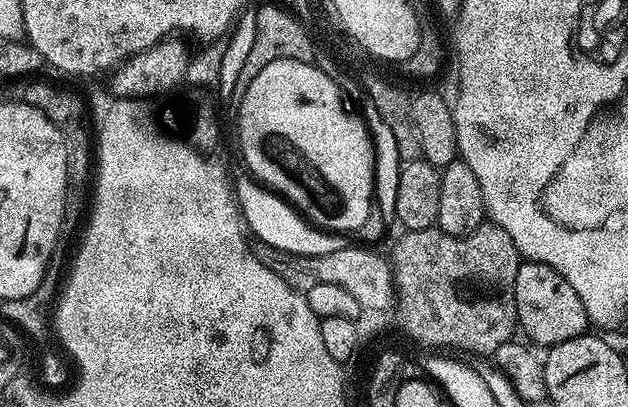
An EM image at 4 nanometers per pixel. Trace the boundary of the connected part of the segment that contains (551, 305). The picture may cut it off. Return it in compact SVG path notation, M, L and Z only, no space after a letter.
M522 260L519 275L515 275L513 290L520 332L525 332L524 336L534 346L552 347L567 339L582 336L588 330L585 328L590 328L591 322L583 307L583 299L579 299L575 287L571 287L571 283L567 283L567 279L550 265Z

